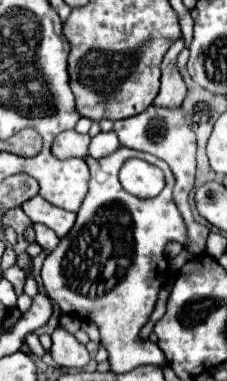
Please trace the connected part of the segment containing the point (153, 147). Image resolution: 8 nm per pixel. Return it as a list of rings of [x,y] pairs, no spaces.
[[[149,106],[149,110],[141,112],[137,118],[117,120],[113,130],[119,136],[121,146],[141,150],[141,152],[149,152],[149,154],[153,154],[153,156],[157,156],[157,158],[161,158],[161,160],[165,160],[169,164],[169,168],[173,170],[173,176],[175,176],[175,194],[173,194],[173,198],[175,198],[175,204],[177,204],[177,208],[179,208],[179,212],[183,216],[185,228],[187,228],[185,250],[191,252],[193,256],[203,254],[205,252],[205,242],[207,242],[207,236],[209,236],[209,228],[201,226],[201,224],[197,224],[193,220],[191,208],[187,204],[187,196],[189,196],[189,190],[193,188],[193,180],[195,180],[195,148],[197,146],[195,146],[195,134],[185,124],[181,108],[177,108],[177,110],[161,110],[161,108]]]

